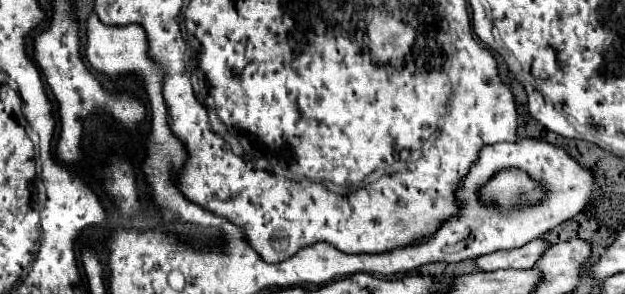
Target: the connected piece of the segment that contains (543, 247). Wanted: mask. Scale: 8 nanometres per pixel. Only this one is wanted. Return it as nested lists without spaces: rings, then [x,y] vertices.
[[[542,238],[532,240],[530,244],[524,244],[522,248],[514,248],[514,250],[502,250],[502,252],[492,252],[490,256],[480,256],[476,258],[476,266],[484,272],[494,272],[500,268],[532,268],[536,264],[536,260],[550,248],[548,242],[544,242]]]

